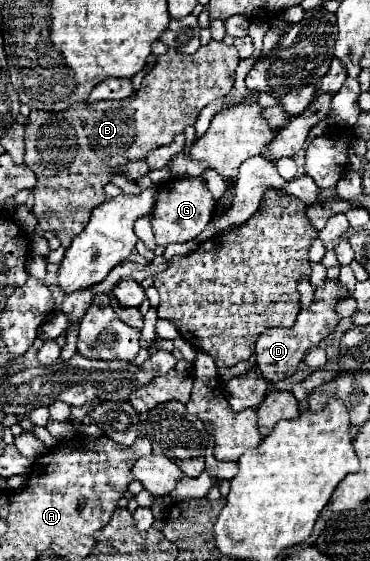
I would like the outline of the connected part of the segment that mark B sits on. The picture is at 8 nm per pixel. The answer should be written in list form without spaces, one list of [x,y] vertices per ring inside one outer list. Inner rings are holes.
[[[212,40],[206,46],[200,46],[198,52],[190,56],[182,56],[176,52],[166,52],[166,56],[158,58],[154,68],[144,76],[142,88],[124,100],[110,102],[94,102],[86,106],[86,102],[78,102],[64,112],[44,112],[32,110],[30,122],[26,126],[26,154],[24,164],[38,176],[38,184],[34,188],[36,204],[32,208],[38,218],[40,230],[54,230],[60,238],[62,246],[68,248],[74,236],[86,228],[86,220],[90,212],[106,200],[104,186],[110,182],[114,168],[118,168],[124,160],[142,160],[152,148],[170,144],[176,134],[184,132],[186,126],[192,126],[204,106],[214,102],[216,98],[226,96],[234,86],[234,70],[240,62],[238,50],[234,46],[226,46],[224,42]]]

